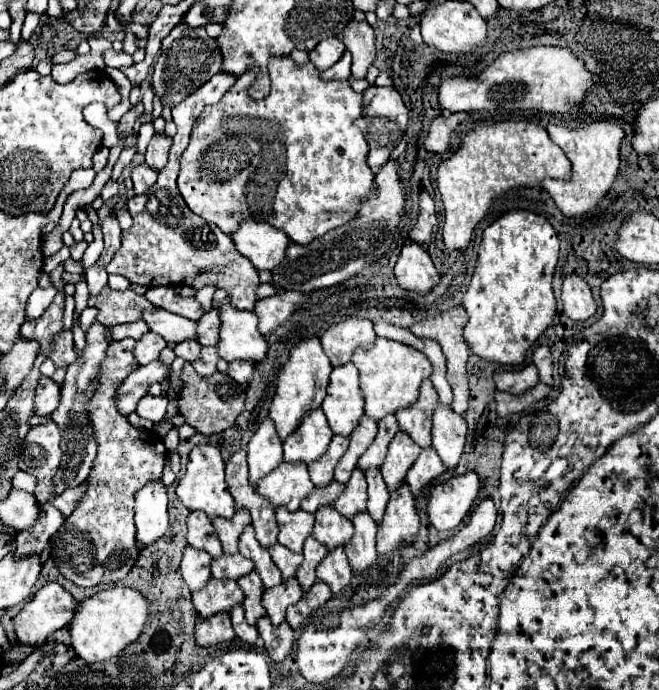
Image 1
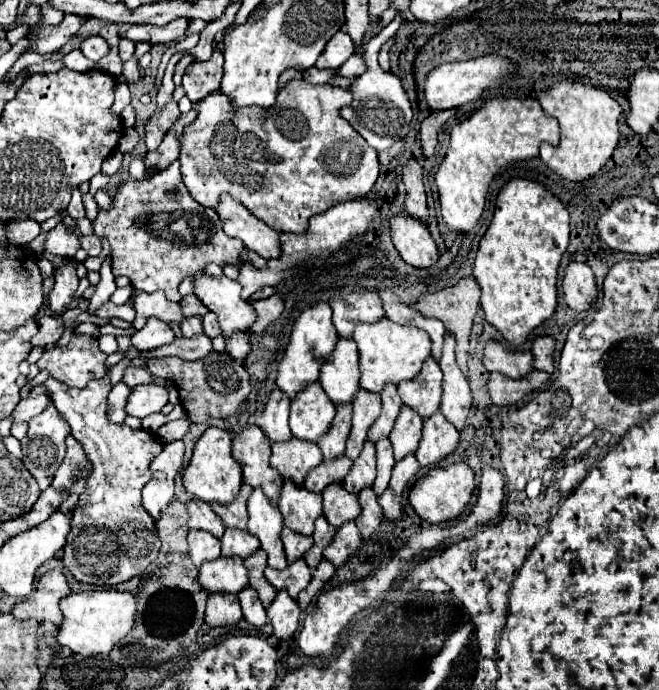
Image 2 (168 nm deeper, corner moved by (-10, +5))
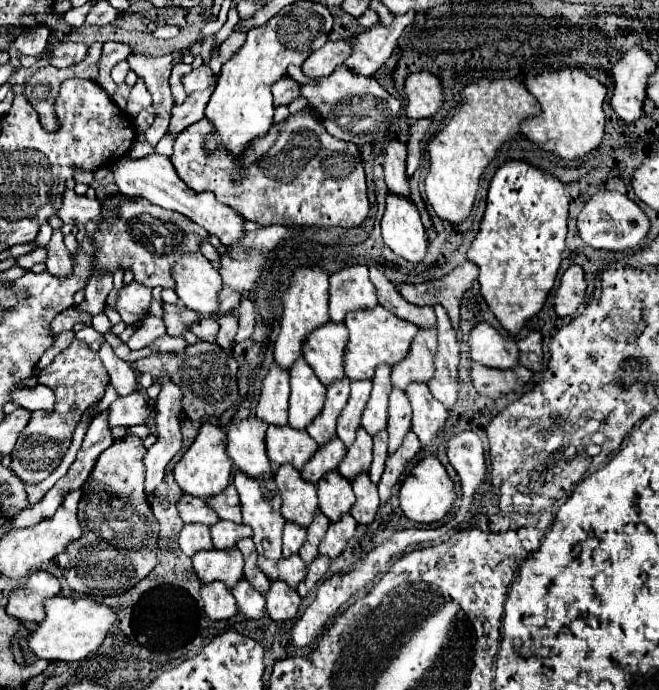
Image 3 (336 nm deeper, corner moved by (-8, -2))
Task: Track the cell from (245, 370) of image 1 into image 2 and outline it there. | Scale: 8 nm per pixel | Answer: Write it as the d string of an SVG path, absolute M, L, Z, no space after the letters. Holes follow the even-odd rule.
M233 331L231 337L225 337L225 349L233 359L239 359L243 363L251 351L249 337L243 331Z

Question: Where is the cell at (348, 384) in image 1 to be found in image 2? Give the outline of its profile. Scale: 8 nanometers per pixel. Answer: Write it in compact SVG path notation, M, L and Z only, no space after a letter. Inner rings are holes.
M337 337L335 351L321 365L319 383L329 395L329 399L337 403L351 403L355 391L359 389L359 353L357 345L349 337Z

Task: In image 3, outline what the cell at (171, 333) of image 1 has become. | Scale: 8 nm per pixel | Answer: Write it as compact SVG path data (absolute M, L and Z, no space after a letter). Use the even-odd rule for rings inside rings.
M139 282L123 286L115 308L127 326L141 324L151 308L151 288L141 286Z

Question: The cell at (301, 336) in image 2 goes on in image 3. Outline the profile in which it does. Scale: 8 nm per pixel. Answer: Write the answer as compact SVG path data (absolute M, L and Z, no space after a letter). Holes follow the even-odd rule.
M297 268L293 272L293 280L289 290L283 294L283 318L281 318L281 332L275 342L275 362L283 370L291 370L293 364L303 358L303 344L305 338L315 330L329 322L329 308L327 308L327 290L329 290L329 276L325 270L319 268Z

